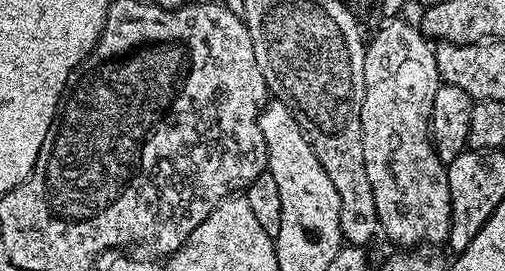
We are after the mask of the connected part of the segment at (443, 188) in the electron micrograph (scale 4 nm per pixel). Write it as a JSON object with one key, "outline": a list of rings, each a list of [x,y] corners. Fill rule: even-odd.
{"outline":[[[404,19],[385,20],[384,26],[373,35],[368,50],[365,48],[362,53],[362,92],[359,94],[362,151],[382,233],[392,241],[420,243],[425,239],[447,238],[448,223],[452,220],[448,171],[433,152],[428,131],[428,112],[432,109],[434,91],[438,91],[442,82],[429,38],[415,24],[407,25],[400,20]]]}

